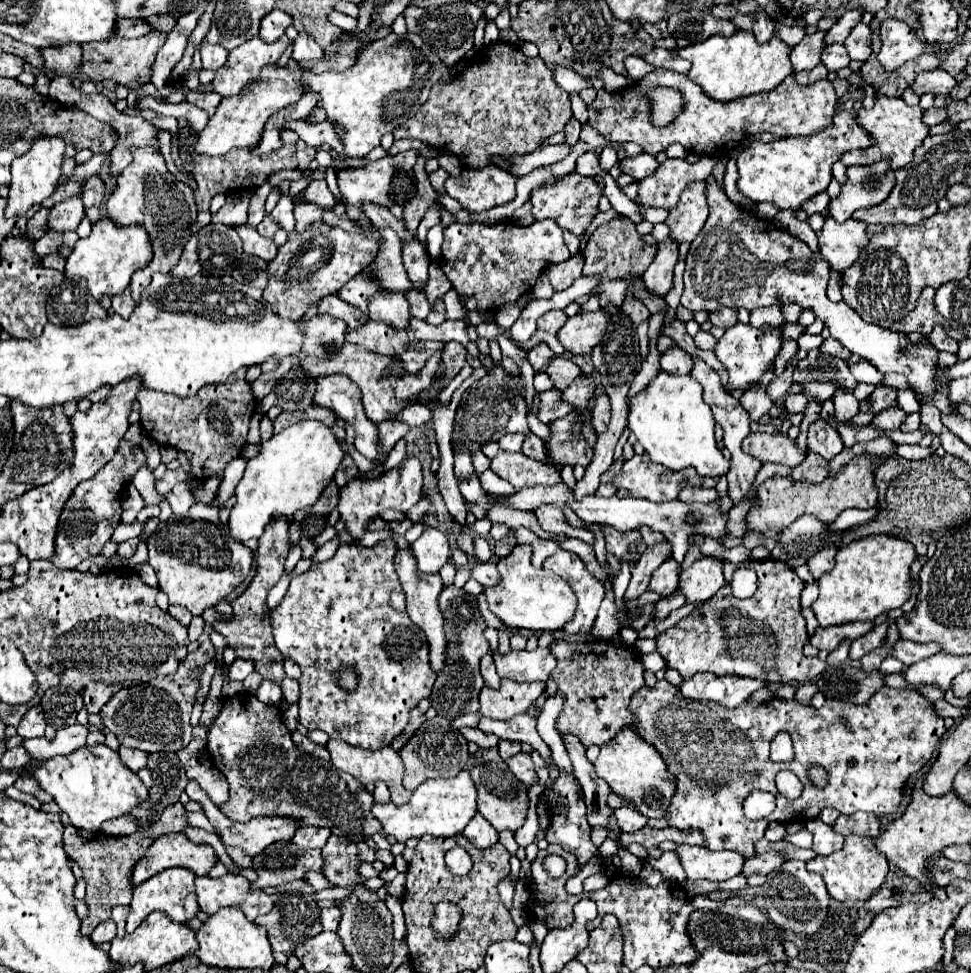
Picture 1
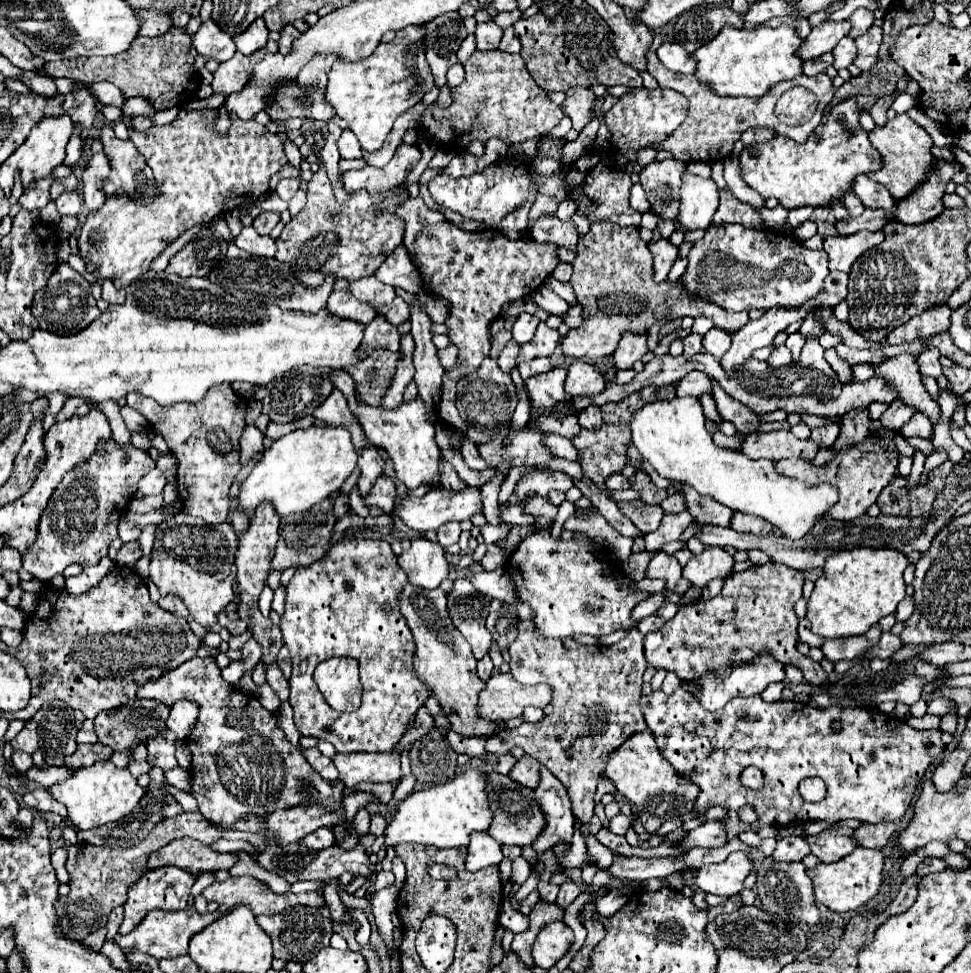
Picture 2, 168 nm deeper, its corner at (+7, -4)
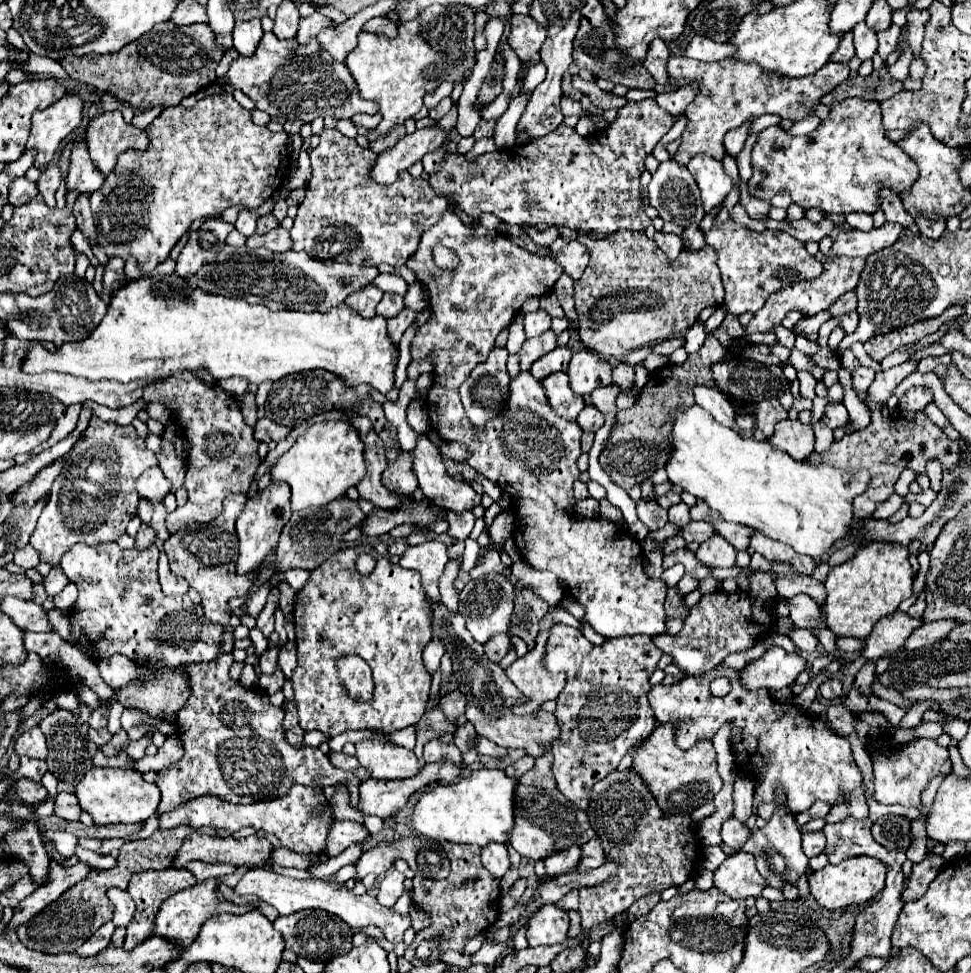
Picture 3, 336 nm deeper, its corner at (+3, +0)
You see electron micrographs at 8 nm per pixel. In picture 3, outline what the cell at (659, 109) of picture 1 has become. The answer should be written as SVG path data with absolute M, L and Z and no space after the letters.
M655 99L631 101L619 109L619 119L609 125L605 131L595 131L587 137L581 137L573 127L561 123L557 129L547 133L541 139L533 139L523 145L509 149L483 153L475 159L467 159L461 153L447 153L441 159L439 171L431 173L429 183L441 195L451 193L451 203L463 209L473 219L479 219L481 213L493 213L509 225L553 225L569 227L577 235L591 235L595 239L613 235L621 229L645 231L651 219L643 211L643 199L639 195L639 179L645 171L645 157L655 149L661 137L673 127L675 117L657 107Z

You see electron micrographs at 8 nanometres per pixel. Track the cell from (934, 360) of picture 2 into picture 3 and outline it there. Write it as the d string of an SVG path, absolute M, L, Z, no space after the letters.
M943 355L943 357L925 357L925 359L919 361L917 371L919 371L919 373L929 373L929 371L935 371L937 365L941 365L941 363L949 363L949 361L951 361L949 355Z

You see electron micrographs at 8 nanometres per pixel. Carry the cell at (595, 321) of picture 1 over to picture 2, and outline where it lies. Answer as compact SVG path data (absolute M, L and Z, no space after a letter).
M611 221L591 223L589 233L579 237L578 253L573 261L573 275L569 283L575 289L577 301L585 307L585 323L569 330L561 339L563 355L571 361L603 359L615 351L621 331L647 333L647 329L665 315L669 315L669 319L685 315L709 317L713 319L715 327L725 331L737 331L749 319L745 311L735 315L713 303L689 303L689 299L681 303L677 283L653 283L653 257L647 243L639 237L637 227L621 227Z

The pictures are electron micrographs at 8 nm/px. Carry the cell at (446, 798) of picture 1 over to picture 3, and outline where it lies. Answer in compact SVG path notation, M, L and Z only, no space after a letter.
M479 769L473 771L469 777L463 777L459 783L453 785L437 785L433 791L425 791L415 807L413 813L413 829L429 837L433 841L451 841L451 843L475 843L479 847L487 847L489 843L507 843L511 829L515 825L515 787L519 779L511 779L501 769Z

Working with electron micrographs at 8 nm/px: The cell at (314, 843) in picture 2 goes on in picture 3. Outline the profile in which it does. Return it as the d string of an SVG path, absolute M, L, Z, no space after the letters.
M335 821L331 831L329 831L329 839L327 839L327 855L335 857L339 853L345 851L345 847L353 845L353 843L365 843L367 839L371 839L369 829L363 823L355 823L355 821Z

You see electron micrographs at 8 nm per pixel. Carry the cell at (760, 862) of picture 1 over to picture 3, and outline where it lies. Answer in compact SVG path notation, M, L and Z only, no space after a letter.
M811 831L803 835L803 851L807 857L817 857L825 849L825 833L823 831Z

